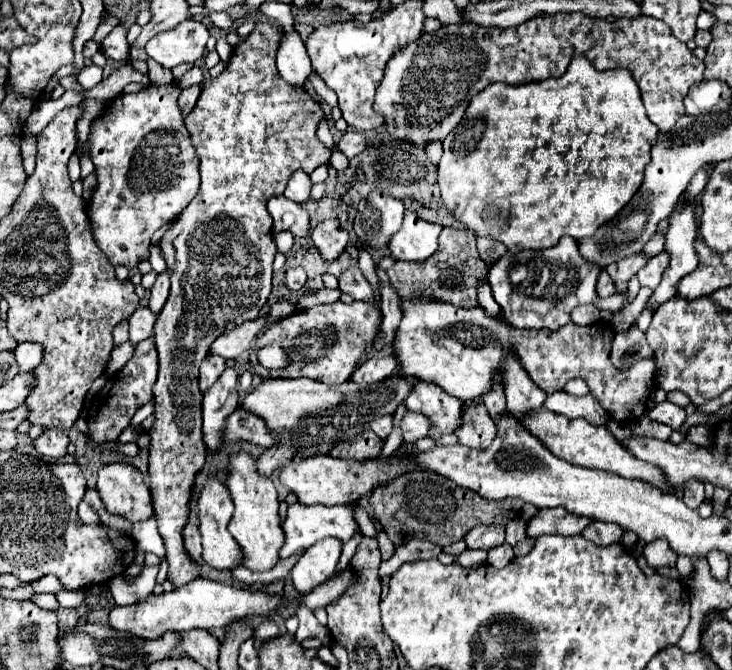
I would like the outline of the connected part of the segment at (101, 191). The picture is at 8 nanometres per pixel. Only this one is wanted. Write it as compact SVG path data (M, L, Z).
M170 83L164 87L150 85L148 89L130 95L122 93L106 107L102 117L96 119L92 127L90 155L96 165L98 185L92 195L88 217L92 223L94 239L112 265L134 267L140 259L148 259L148 245L152 235L172 217L178 217L198 193L198 157L190 143L190 135L184 127L184 119L176 103L178 95L178 83Z

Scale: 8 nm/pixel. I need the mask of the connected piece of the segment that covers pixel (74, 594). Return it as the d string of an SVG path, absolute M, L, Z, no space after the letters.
M78 589L78 591L60 591L56 593L56 599L60 603L60 607L78 607L82 601L84 601L84 589Z

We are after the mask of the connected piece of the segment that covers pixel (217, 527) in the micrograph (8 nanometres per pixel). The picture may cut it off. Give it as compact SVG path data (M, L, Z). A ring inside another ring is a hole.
M210 473L206 477L204 487L198 493L198 515L200 515L200 535L202 535L202 557L204 561L220 571L228 571L234 569L238 563L238 559L242 557L242 551L238 551L238 545L234 543L234 537L228 533L228 521L232 517L234 505L232 505L232 497L228 487L218 479L216 473Z

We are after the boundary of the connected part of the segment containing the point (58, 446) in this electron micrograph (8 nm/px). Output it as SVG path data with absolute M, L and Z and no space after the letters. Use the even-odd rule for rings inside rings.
M44 429L42 435L36 437L32 443L34 443L34 449L38 453L54 457L54 459L62 459L66 455L68 435L64 431L58 431L58 429Z

